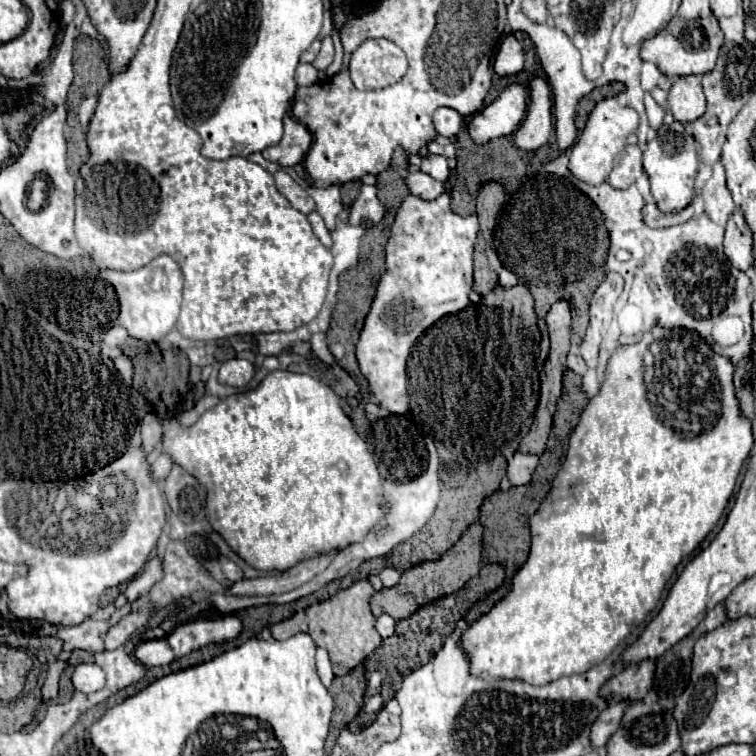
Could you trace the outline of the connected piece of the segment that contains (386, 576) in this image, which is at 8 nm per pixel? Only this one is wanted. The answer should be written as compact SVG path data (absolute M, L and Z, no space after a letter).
M383 569L383 571L379 573L379 577L381 577L381 581L383 581L383 587L393 587L393 585L397 585L401 573L399 573L397 569Z

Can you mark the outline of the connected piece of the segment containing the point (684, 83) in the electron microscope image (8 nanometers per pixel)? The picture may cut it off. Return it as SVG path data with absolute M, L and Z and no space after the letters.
M697 75L679 77L669 91L669 109L679 123L689 123L705 113L705 95Z

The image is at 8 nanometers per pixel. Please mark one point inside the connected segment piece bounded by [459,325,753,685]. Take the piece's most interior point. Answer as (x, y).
(631, 500)

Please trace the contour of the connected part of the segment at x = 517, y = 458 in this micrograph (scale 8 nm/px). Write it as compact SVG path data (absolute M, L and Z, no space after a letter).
M517 451L507 467L509 483L511 485L527 485L531 481L531 475L533 475L537 463L539 463L537 455L523 455Z

